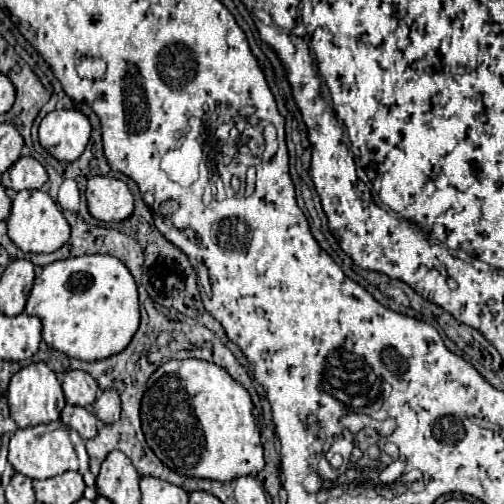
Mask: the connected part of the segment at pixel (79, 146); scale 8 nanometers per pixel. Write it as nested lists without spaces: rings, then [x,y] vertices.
[[[72,109],[50,111],[38,129],[40,145],[58,161],[76,161],[88,145],[92,127],[84,113]]]

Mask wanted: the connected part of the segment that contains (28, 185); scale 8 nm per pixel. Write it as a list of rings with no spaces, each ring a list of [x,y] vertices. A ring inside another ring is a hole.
[[[20,157],[4,175],[2,185],[12,191],[40,189],[48,181],[46,169],[34,157]]]

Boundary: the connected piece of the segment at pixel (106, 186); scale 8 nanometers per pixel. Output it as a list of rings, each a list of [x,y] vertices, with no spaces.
[[[90,177],[86,199],[92,217],[100,221],[124,221],[134,209],[128,185],[114,177]]]

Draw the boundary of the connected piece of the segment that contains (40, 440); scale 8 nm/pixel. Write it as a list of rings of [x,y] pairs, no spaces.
[[[62,421],[36,425],[36,427],[28,427],[28,429],[18,429],[10,439],[8,461],[18,473],[22,473],[30,479],[48,479],[48,477],[60,475],[68,469],[80,471],[84,477],[84,483],[88,487],[94,487],[96,477],[92,475],[90,465],[88,465],[88,453],[84,447],[84,439],[72,427],[66,427]]]

